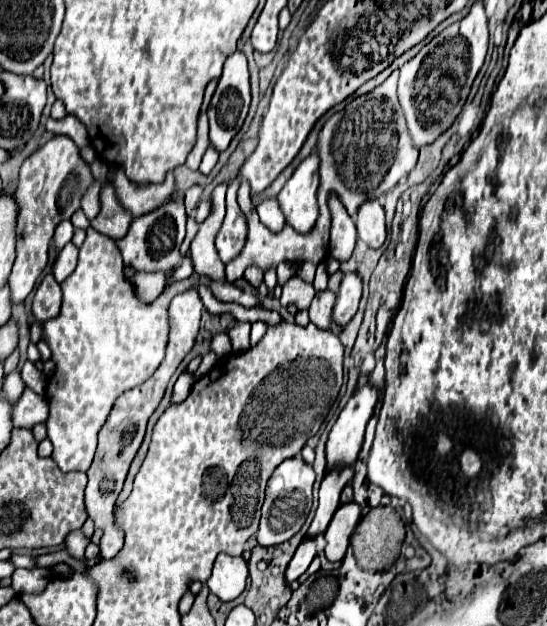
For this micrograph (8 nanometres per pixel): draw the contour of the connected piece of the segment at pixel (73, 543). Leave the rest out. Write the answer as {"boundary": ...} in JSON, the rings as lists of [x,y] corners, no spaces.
{"boundary":[[[73,531],[73,533],[69,533],[69,535],[67,535],[67,541],[65,541],[67,551],[69,551],[75,559],[81,559],[81,561],[85,561],[83,553],[85,553],[85,547],[87,547],[89,543],[91,543],[91,541],[89,541],[89,537],[83,535],[83,531]]]}

